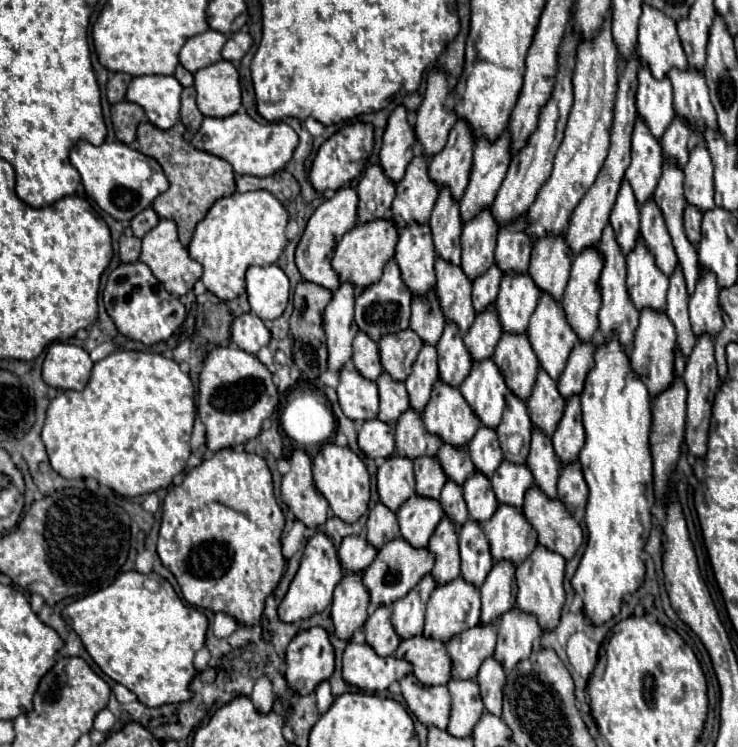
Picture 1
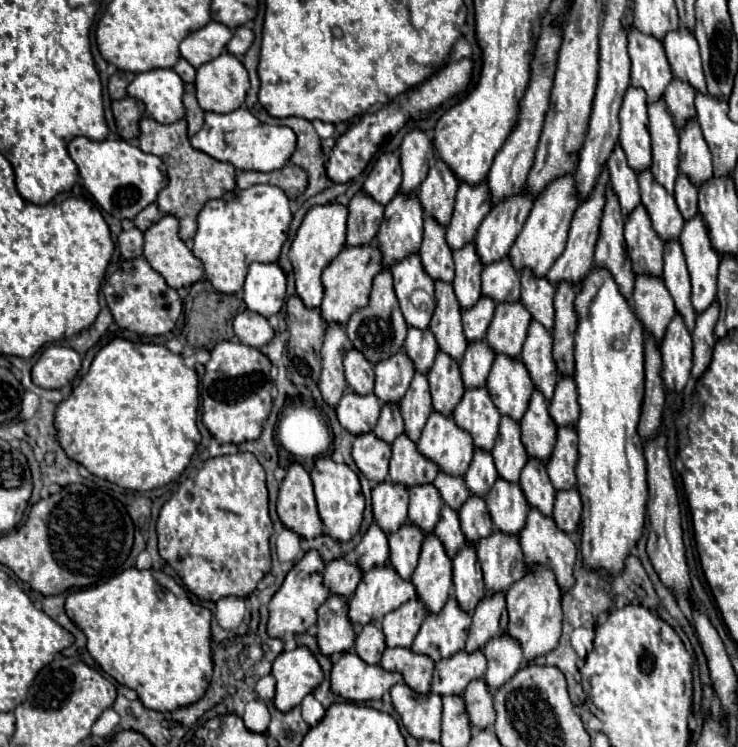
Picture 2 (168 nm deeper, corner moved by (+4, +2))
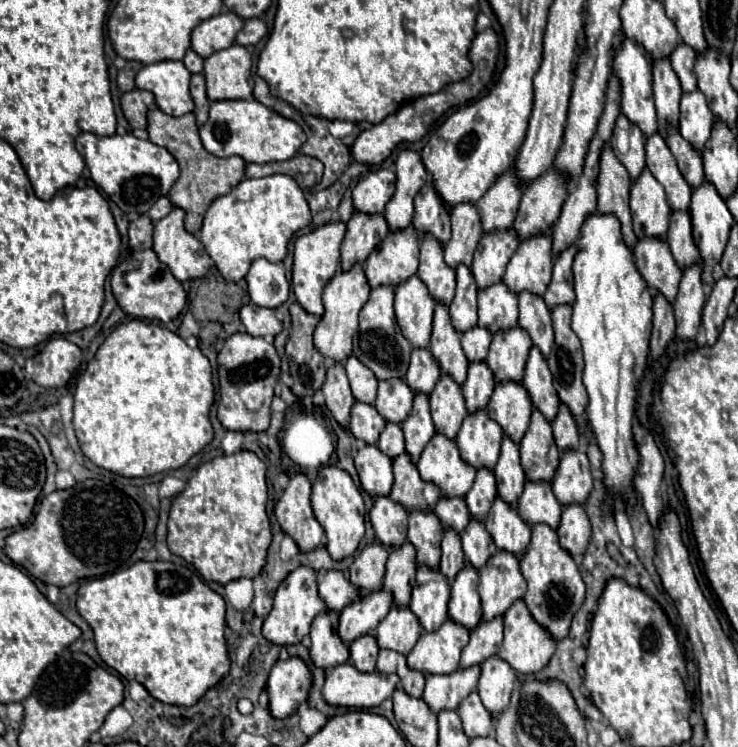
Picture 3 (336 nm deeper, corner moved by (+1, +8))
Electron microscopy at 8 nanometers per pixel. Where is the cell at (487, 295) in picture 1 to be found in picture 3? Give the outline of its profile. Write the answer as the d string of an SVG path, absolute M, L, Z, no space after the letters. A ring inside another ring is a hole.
M471 327L461 335L461 345L469 361L483 361L491 345L491 331L487 327Z

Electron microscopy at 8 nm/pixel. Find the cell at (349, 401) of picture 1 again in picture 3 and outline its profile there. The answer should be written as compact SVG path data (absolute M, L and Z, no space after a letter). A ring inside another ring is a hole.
M361 401L353 403L353 407L351 407L351 419L349 419L349 431L357 439L375 445L377 439L379 439L379 433L383 431L385 423L387 421L381 417L381 413L373 405L361 403Z

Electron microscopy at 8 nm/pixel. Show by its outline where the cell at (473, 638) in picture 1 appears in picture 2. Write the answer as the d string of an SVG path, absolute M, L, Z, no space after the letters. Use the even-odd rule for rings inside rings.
M460 651L434 665L430 693L436 693L440 697L462 695L468 683L472 679L480 679L484 671L486 671L486 657L482 651L474 653Z

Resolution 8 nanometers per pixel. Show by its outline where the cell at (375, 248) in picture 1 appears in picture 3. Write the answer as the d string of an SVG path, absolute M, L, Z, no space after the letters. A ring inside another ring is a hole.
M355 263L349 271L343 271L343 269L337 271L335 277L325 283L325 287L323 287L325 313L321 315L321 321L315 327L315 335L313 335L317 349L325 357L343 363L351 355L351 337L359 325L357 317L359 317L359 311L363 309L363 305L367 303L369 293L371 293L371 287L369 287L369 281L365 277L361 263Z

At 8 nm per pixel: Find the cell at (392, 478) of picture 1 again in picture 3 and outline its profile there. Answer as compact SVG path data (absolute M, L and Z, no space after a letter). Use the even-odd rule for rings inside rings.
M381 495L375 499L375 505L371 509L371 523L377 535L377 541L381 541L387 547L399 547L407 539L407 509Z

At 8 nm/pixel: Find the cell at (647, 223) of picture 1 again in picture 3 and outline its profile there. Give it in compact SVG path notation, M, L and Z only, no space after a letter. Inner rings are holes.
M659 133L651 135L645 143L645 151L647 151L647 169L663 185L671 211L687 211L691 201L691 189L685 183L683 175L679 173L675 157L671 155L665 139Z

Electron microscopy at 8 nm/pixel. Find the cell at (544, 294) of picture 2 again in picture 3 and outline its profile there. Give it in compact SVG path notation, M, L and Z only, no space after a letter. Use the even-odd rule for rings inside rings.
M529 291L519 293L519 325L531 335L533 345L537 345L547 357L553 345L553 321L551 309L541 295Z

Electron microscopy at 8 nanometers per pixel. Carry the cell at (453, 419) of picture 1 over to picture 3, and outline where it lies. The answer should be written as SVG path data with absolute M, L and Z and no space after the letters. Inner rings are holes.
M439 431L423 449L417 469L425 481L439 485L441 493L459 493L459 497L465 497L475 479L475 469L463 461L455 439L449 439Z

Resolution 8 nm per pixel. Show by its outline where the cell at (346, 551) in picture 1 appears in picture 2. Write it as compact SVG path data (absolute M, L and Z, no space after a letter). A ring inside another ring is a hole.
M334 559L324 569L324 585L332 595L344 595L344 599L350 599L354 595L360 579L360 569L346 559Z

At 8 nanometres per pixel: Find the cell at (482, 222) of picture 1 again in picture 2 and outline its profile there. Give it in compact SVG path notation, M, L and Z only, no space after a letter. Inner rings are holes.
M468 243L466 247L454 251L454 265L456 277L452 281L452 287L460 309L468 309L472 307L472 303L476 303L476 299L480 299L482 263L474 251L474 243Z

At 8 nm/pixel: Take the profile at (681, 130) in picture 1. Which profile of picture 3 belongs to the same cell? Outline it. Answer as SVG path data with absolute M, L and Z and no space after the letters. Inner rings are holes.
M679 43L675 53L671 55L671 67L677 73L677 77L681 81L681 89L685 93L691 93L691 91L697 89L697 81L695 81L695 75L693 75L695 57L697 57L697 53L683 43Z

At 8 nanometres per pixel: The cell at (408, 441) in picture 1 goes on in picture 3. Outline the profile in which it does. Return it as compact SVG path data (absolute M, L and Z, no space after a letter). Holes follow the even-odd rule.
M405 451L393 459L393 473L395 483L391 489L391 499L411 509L433 509L435 501L439 499L439 487L435 483L423 481L417 465L413 463L411 455Z

